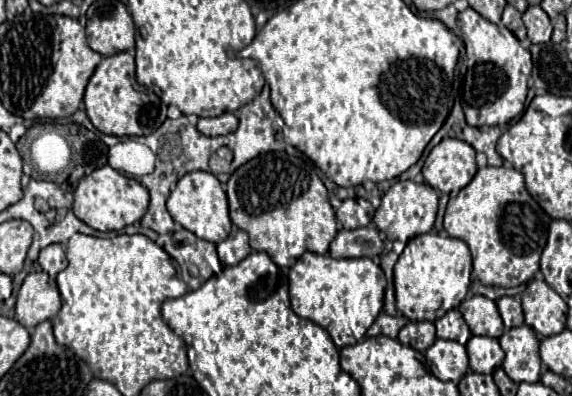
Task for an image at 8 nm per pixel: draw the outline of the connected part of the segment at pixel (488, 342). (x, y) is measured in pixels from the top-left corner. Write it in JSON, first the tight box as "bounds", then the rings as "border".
{"bounds":[466,337,504,373],"border":[[[472,337],[466,343],[468,357],[470,357],[470,369],[474,373],[494,373],[504,359],[504,351],[498,343],[498,339],[492,337]]]}

